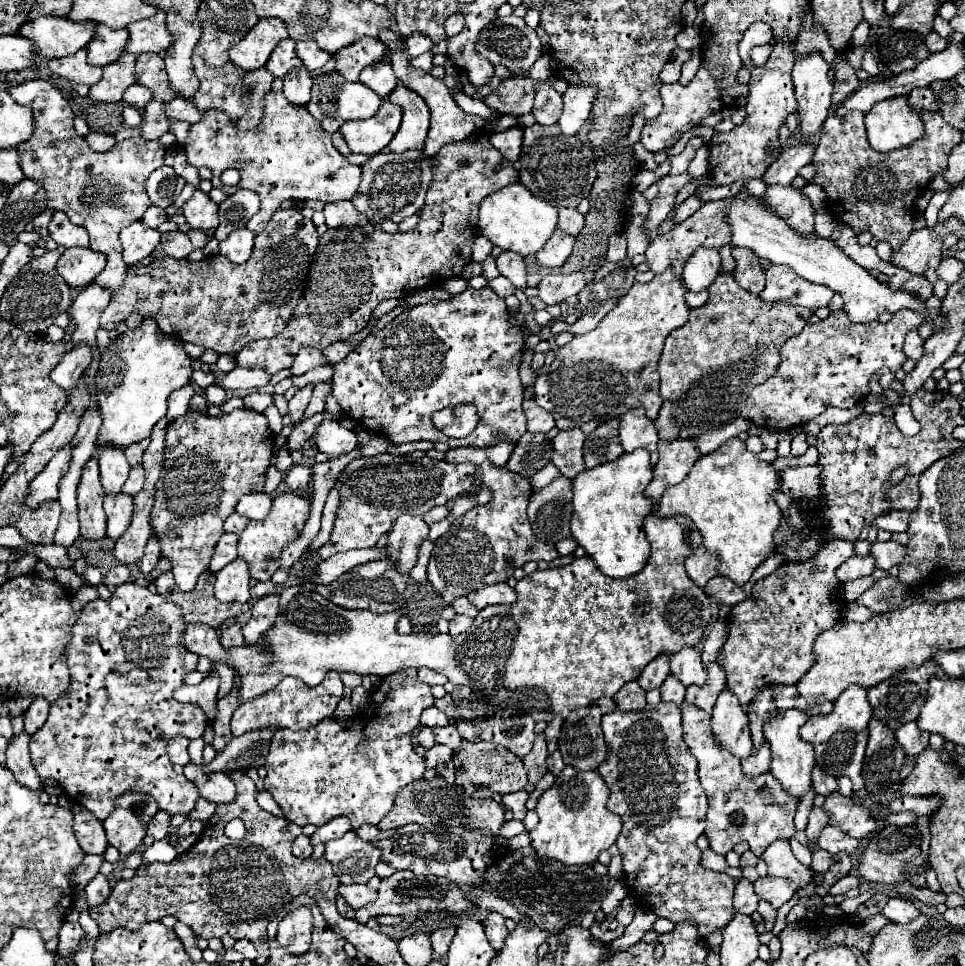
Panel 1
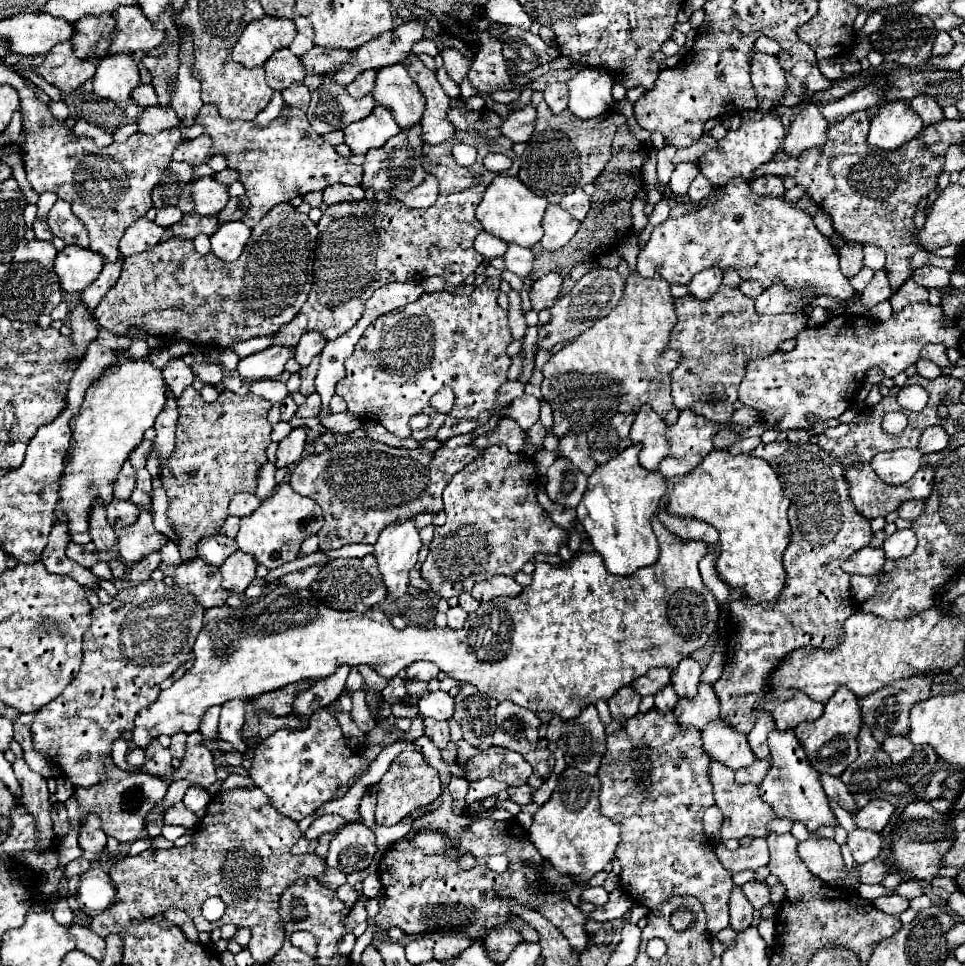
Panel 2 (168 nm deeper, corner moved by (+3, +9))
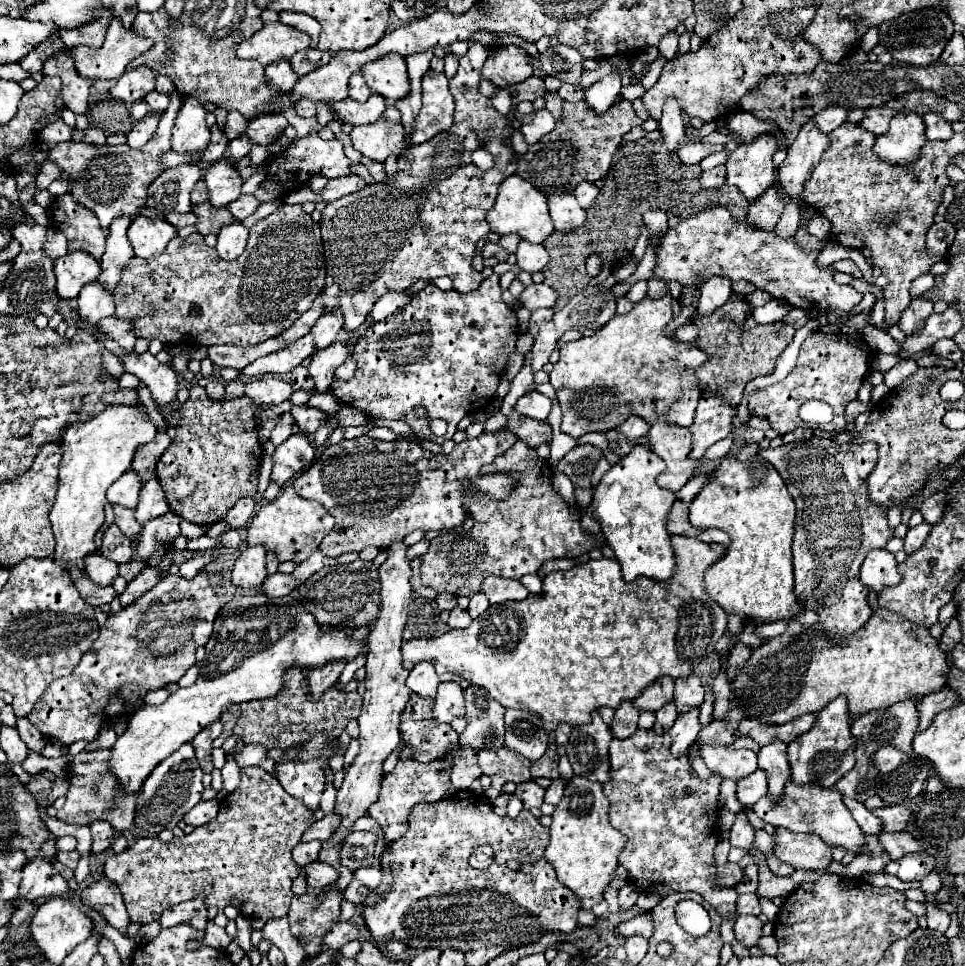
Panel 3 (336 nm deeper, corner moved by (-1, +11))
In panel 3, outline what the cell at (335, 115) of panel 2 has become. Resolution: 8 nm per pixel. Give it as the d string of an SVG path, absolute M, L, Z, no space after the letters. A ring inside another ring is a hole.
M371 94L367 102L355 102L353 98L345 98L339 102L331 102L329 108L333 110L333 120L341 122L341 124L351 124L351 126L359 126L359 124L371 124L375 122L387 108L385 98L379 94Z

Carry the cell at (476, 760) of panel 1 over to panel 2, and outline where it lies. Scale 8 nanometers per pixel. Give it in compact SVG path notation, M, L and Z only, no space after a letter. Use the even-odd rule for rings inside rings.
M463 740L459 742L457 764L463 768L469 782L481 778L493 778L493 780L503 780L509 786L521 786L533 774L533 768L517 752L497 746L491 746L487 750L477 750Z

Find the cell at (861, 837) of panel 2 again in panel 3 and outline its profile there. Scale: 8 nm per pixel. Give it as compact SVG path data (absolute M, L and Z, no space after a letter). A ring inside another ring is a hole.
M881 832L879 834L879 844L893 860L897 860L897 858L909 854L909 852L923 850L923 842L913 838L907 832Z

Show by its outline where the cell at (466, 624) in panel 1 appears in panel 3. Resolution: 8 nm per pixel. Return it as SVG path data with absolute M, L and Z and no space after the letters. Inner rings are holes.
M455 606L455 608L451 610L451 616L449 616L447 626L449 626L449 628L467 628L469 624L471 624L469 612L463 610L463 608L459 608L459 606Z

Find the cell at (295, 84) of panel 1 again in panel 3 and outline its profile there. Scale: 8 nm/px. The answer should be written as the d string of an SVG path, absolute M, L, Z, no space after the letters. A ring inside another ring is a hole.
M301 98L299 102L295 102L295 112L303 118L311 118L311 116L315 116L315 104L307 102L307 98Z

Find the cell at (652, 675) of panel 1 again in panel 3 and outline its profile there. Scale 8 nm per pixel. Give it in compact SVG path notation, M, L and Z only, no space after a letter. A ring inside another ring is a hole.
M659 678L659 682L653 682L647 686L647 690L641 690L639 698L633 700L633 704L639 710L659 710L663 704L667 704L673 698L673 680L671 678Z

